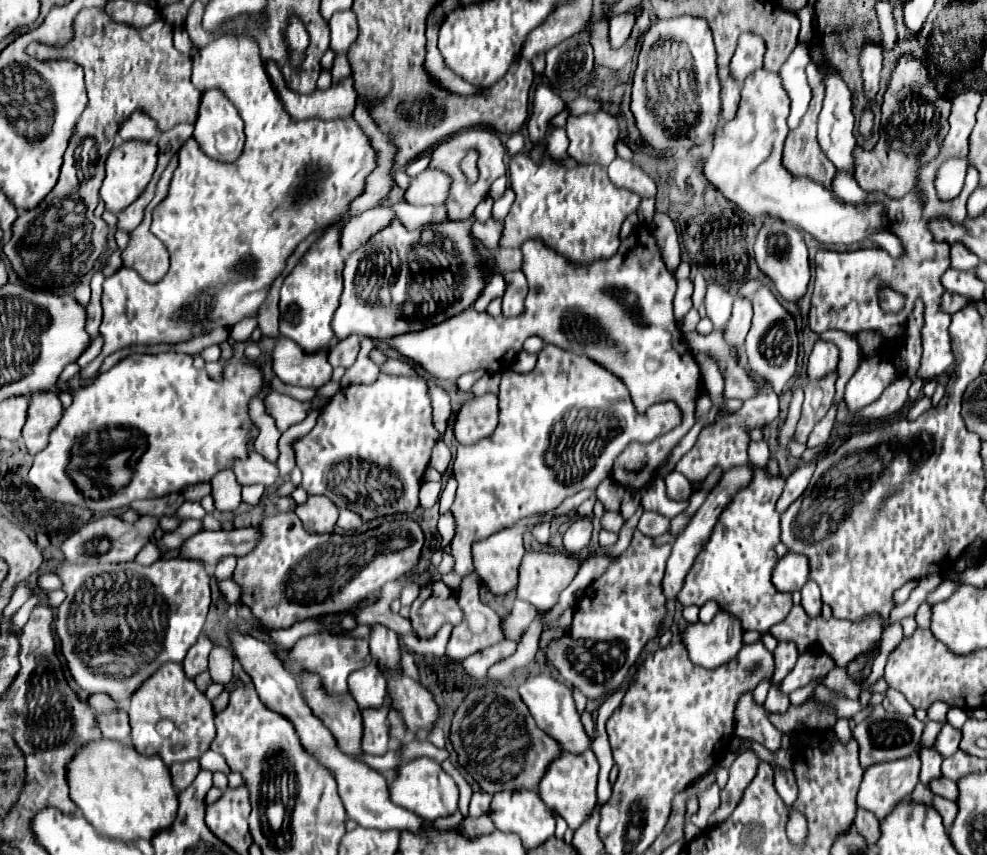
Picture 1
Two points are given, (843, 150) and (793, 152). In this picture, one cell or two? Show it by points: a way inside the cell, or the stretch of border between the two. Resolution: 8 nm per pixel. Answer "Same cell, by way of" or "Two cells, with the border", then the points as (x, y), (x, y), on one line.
Two cells, with the border (821, 72), (826, 84), (826, 92), (823, 107), (818, 117), (817, 138), (823, 152), (838, 168), (838, 171)

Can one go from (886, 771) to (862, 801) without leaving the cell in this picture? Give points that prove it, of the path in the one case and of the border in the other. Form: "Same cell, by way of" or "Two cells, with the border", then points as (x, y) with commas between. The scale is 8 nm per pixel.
Same cell, by way of (878, 786)

